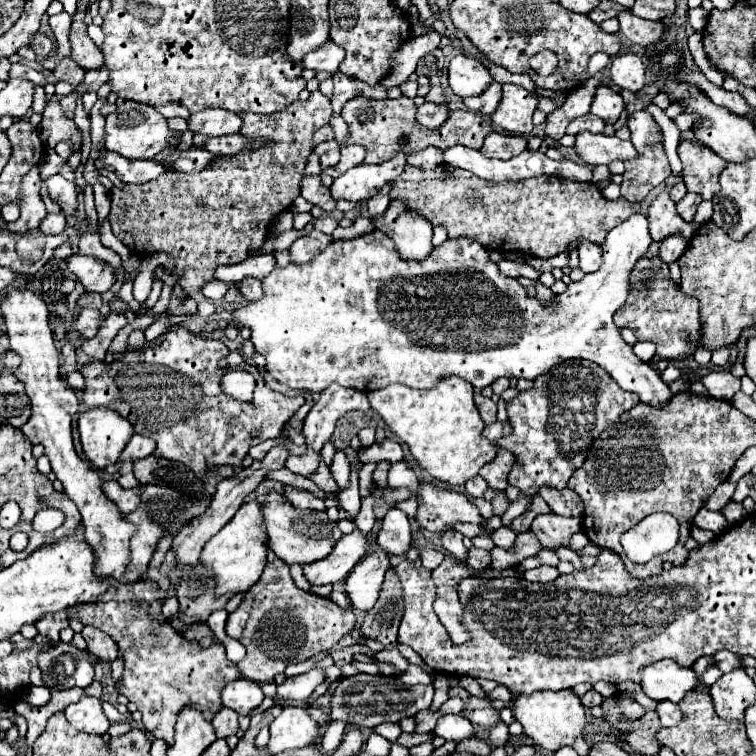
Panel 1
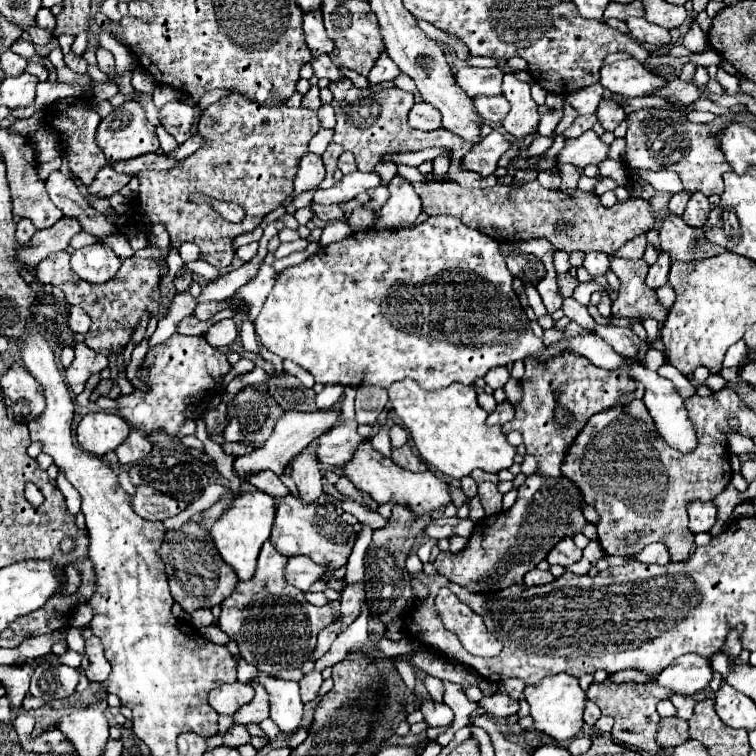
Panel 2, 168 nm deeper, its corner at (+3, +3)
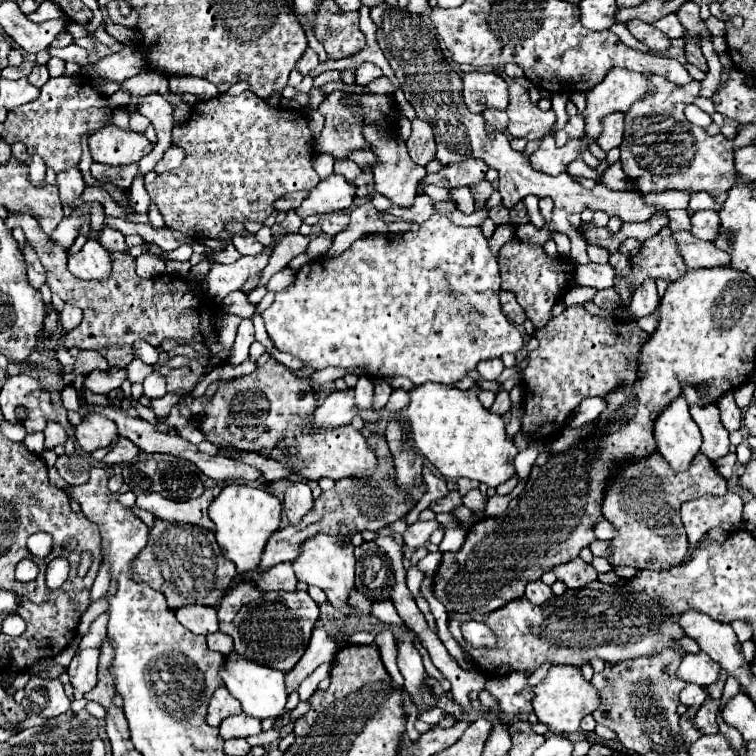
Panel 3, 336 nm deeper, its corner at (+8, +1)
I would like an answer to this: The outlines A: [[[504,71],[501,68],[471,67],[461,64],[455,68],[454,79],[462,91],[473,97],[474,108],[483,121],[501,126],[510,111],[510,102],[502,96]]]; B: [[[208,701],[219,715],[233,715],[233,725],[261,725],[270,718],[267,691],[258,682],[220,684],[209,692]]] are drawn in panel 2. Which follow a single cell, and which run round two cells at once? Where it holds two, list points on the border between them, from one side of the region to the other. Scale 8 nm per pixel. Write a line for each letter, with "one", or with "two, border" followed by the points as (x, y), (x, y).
A: two, border (501, 95), (484, 94), (478, 95), (474, 99)
B: two, border (251, 684), (254, 690), (253, 698), (231, 714)

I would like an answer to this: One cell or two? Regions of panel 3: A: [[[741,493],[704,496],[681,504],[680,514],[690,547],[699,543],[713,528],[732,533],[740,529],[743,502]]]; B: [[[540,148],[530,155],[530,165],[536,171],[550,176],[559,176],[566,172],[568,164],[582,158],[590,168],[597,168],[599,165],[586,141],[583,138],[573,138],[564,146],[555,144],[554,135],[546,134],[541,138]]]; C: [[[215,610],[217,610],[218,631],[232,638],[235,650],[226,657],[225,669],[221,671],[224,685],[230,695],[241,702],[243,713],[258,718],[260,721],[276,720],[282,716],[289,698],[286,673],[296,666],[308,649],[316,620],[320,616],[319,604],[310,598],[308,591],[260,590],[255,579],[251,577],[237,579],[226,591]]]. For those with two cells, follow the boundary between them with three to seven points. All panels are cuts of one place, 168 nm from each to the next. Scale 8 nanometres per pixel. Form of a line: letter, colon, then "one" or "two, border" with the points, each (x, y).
A: one
B: one
C: two, border (234, 652), (248, 660), (267, 665), (273, 669), (279, 669), (285, 673)

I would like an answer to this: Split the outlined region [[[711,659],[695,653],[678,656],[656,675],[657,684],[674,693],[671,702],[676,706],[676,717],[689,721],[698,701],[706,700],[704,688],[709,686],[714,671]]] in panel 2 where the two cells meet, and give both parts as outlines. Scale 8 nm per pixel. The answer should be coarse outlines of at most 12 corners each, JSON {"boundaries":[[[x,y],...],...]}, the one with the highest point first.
{"boundaries":[[[678,656],[656,675],[657,684],[676,694],[709,686],[711,659]],[[705,690],[689,695],[674,693],[676,717],[689,721]]]}

